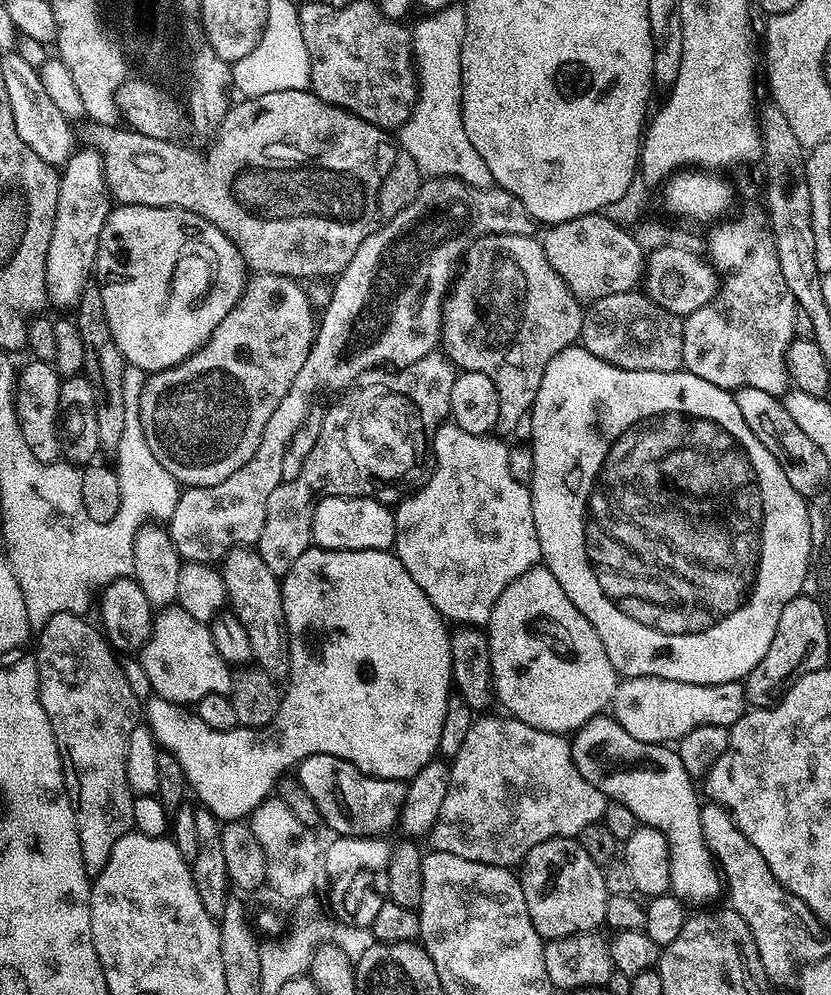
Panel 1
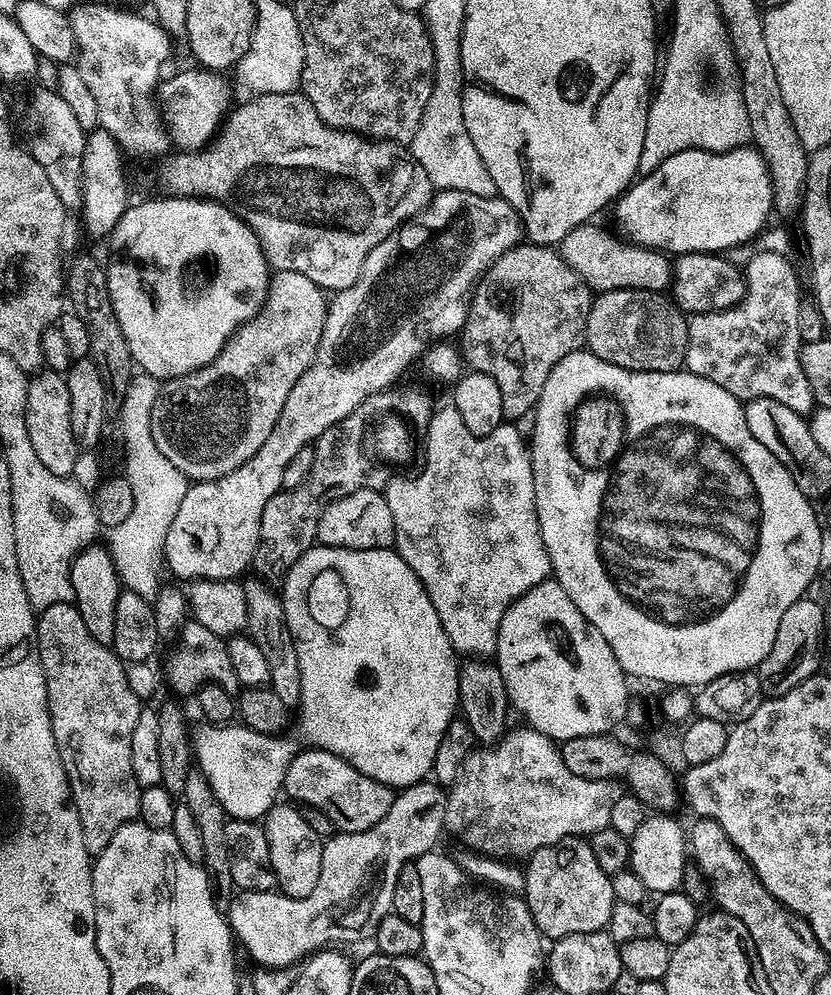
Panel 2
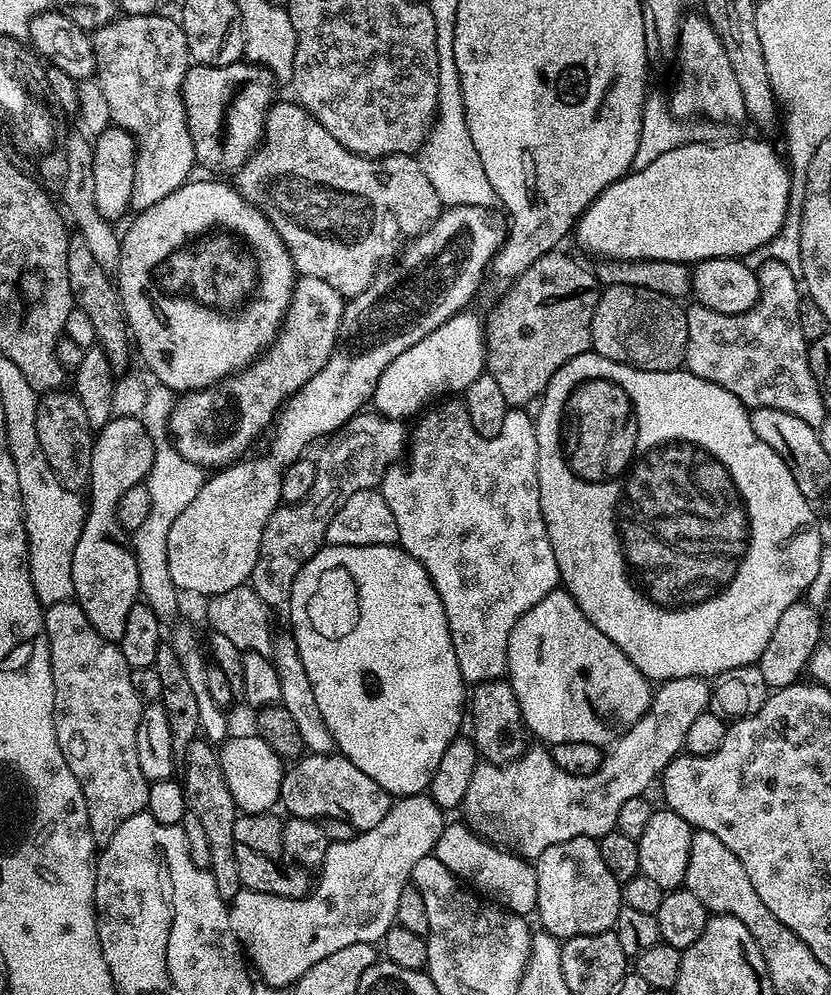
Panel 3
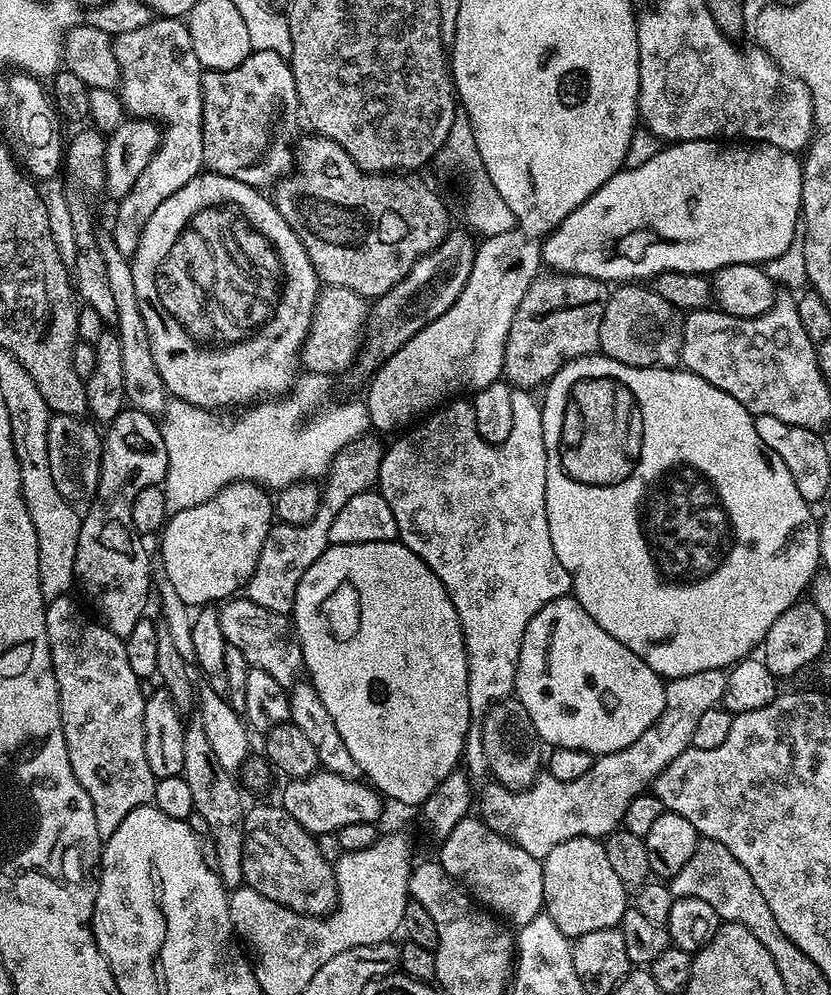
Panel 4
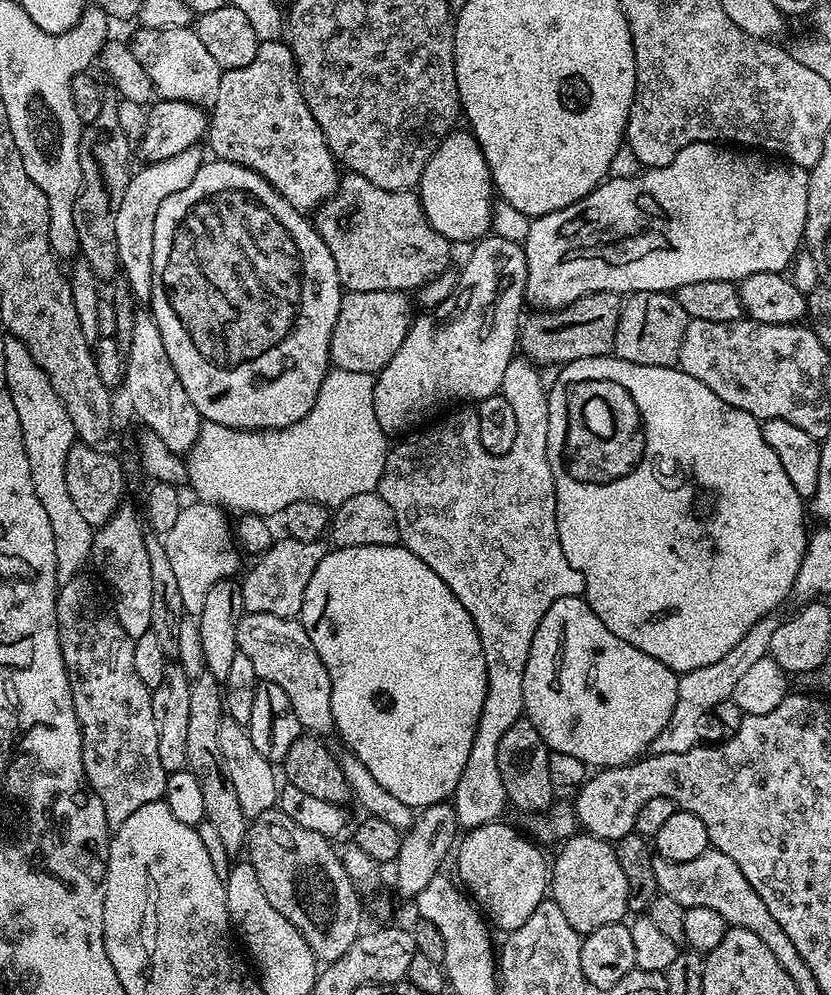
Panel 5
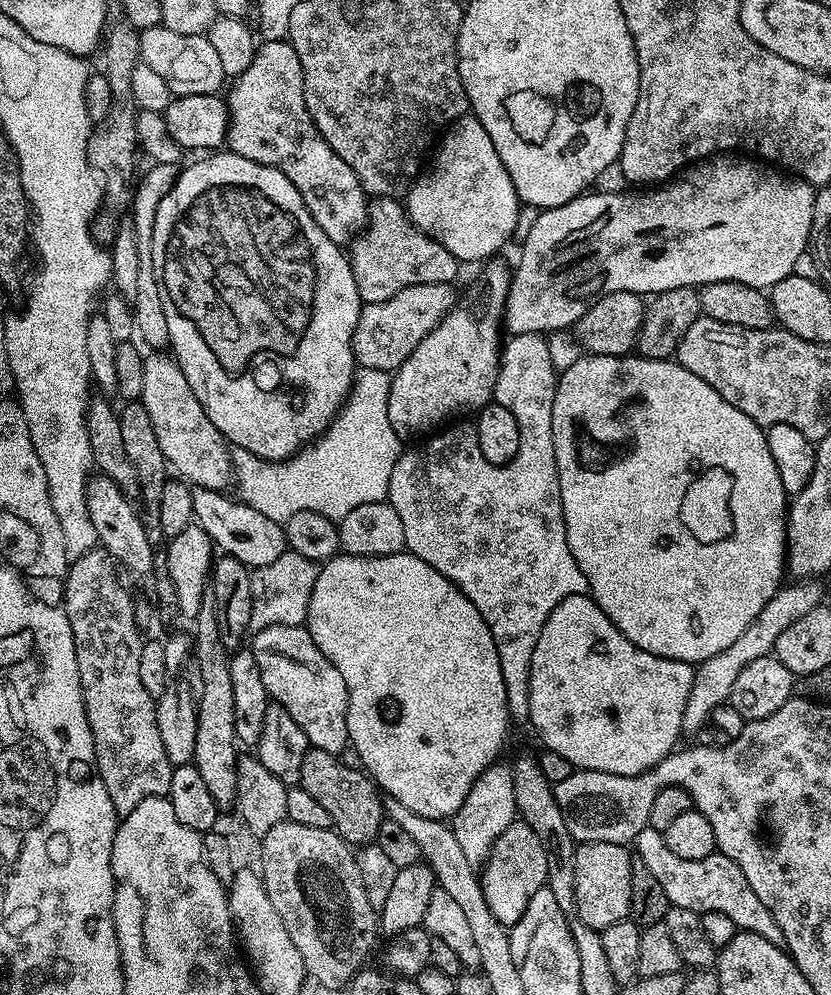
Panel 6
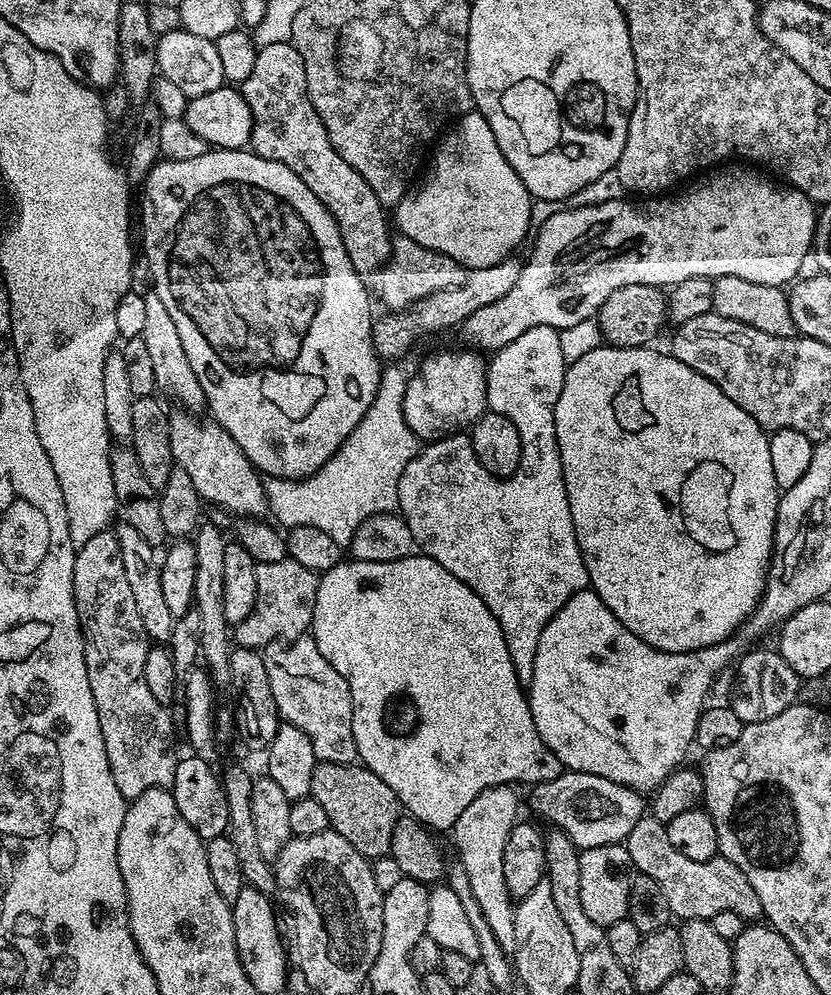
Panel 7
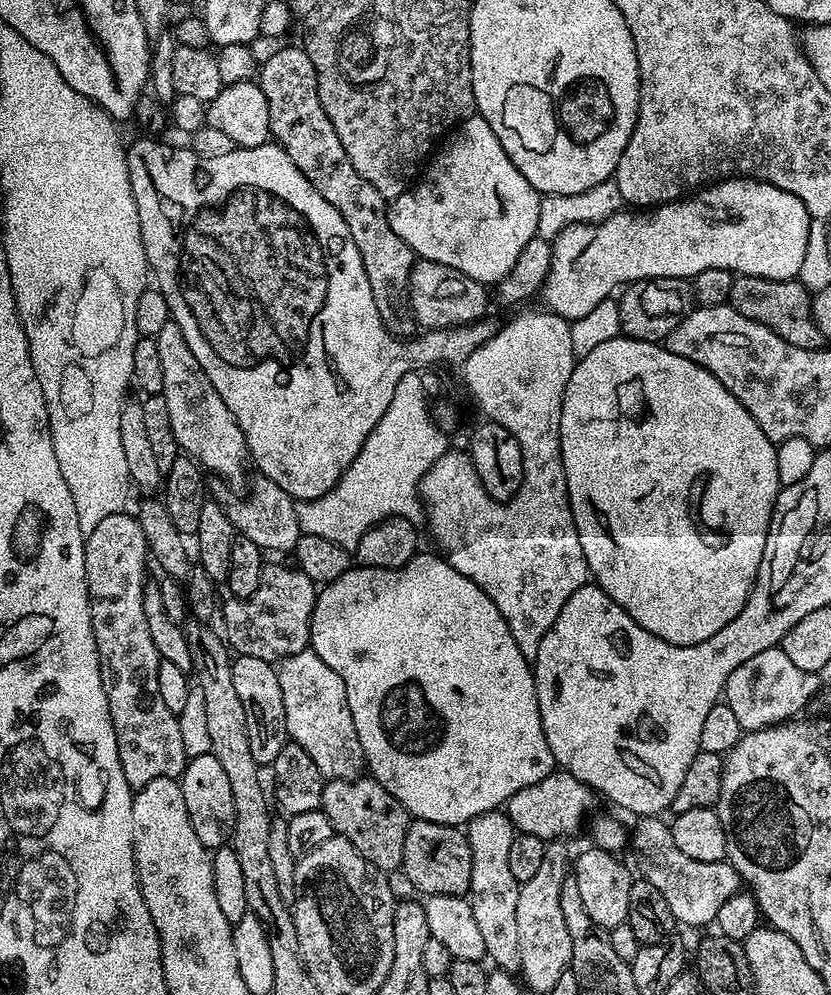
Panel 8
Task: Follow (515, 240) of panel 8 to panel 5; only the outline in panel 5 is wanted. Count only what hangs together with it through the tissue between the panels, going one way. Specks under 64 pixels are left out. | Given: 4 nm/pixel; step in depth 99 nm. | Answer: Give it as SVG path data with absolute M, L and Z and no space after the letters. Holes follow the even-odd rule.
M453 130L430 158L418 185L418 195L428 221L434 226L434 230L438 230L438 234L442 234L450 242L476 242L487 237L494 224L492 175L471 131L460 131Z

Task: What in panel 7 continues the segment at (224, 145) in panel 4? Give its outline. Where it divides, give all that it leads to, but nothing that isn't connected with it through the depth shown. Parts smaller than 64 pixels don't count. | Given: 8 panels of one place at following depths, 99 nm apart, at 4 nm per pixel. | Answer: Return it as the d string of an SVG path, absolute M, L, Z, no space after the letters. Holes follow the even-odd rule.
M274 42L270 46L259 49L254 58L254 71L250 78L246 78L239 85L240 93L246 98L252 115L251 151L257 156L271 160L273 164L286 166L289 172L293 172L298 180L309 188L314 198L334 218L334 222L340 227L342 242L346 246L346 254L350 254L350 262L358 275L365 278L371 277L379 268L383 268L389 256L392 254L393 237L388 236L388 224L384 221L385 205L366 186L366 178L334 150L330 138L326 134L326 126L322 126L322 118L318 118L318 110L310 102L310 94L306 90L306 66L302 66L302 54L290 42Z

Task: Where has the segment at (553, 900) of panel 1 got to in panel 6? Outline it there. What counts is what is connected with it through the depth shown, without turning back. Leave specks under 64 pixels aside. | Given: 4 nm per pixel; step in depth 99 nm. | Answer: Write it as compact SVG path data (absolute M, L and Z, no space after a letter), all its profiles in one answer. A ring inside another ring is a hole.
M589 844L581 847L574 862L575 916L597 930L614 926L630 916L630 874L633 857L622 844Z

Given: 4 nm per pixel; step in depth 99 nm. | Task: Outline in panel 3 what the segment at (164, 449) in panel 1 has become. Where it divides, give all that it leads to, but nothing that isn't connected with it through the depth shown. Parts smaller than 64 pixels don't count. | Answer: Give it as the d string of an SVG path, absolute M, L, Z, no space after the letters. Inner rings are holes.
M300 276L292 288L292 304L276 333L276 339L260 353L251 364L247 364L240 371L211 384L209 388L200 388L196 392L183 393L172 407L170 421L170 439L175 444L178 454L190 462L200 465L205 470L219 470L243 457L244 452L260 436L264 427L273 423L282 405L289 396L294 395L330 358L340 340L340 323L344 313L346 297L330 282L322 282L322 278Z

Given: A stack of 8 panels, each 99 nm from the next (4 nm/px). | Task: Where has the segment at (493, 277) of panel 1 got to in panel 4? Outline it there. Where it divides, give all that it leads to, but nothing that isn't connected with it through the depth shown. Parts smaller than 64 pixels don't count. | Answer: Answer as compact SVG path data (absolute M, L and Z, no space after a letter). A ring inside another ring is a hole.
M547 275L533 279L514 314L514 322L510 322L502 376L516 390L539 389L564 364L600 352L600 327L609 285L589 276Z

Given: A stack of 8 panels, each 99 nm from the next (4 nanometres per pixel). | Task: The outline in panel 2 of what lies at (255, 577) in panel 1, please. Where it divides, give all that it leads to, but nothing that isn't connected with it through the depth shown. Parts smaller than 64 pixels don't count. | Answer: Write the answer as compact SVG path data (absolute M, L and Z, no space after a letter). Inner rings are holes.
M255 579L243 581L246 594L246 614L248 615L246 632L258 646L258 650L262 650L262 654L270 666L268 684L274 690L274 694L278 694L278 698L282 698L284 705L292 710L299 705L302 694L302 674L298 670L298 650L292 647L292 636L288 633L283 599L277 593L275 596L268 589L271 587L263 579Z

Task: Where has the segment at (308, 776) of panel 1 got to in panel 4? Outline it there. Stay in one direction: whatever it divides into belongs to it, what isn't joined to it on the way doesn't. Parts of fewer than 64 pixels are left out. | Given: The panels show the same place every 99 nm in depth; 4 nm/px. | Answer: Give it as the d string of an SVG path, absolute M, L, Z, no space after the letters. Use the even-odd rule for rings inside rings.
M317 770L307 778L292 778L284 788L282 807L305 830L313 834L335 834L342 826L358 822L376 824L379 821L382 797L375 788L363 783L360 785L360 782L356 778L339 776L323 770Z

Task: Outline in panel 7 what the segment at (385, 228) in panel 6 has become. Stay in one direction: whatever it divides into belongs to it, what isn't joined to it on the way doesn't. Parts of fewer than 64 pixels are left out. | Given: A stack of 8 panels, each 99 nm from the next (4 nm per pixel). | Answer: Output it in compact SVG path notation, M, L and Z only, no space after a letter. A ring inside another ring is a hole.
M397 235L393 239L392 254L388 261L385 262L383 268L379 268L374 273L375 280L375 299L377 301L380 299L388 312L398 312L411 308L413 304L417 304L438 290L457 288L459 284L468 280L468 272L454 258L430 250L426 246L414 242L408 236Z

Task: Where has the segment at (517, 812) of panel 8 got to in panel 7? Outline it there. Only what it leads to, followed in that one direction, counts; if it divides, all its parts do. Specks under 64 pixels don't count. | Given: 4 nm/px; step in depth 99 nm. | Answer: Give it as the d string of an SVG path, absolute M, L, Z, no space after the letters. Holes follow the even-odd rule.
M561 771L553 775L551 780L542 780L535 785L532 792L532 808L544 820L549 820L553 829L565 832L574 841L577 848L593 848L607 844L624 844L630 830L638 826L638 822L646 815L646 800L633 788L610 782L610 778L598 778L598 774L585 772Z

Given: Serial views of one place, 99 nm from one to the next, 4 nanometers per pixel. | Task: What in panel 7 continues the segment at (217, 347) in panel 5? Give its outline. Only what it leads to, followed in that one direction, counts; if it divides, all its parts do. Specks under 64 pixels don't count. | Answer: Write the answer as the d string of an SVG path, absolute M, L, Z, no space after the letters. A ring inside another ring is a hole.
M209 150L206 154L202 154L202 158L190 158L190 162L160 158L149 170L148 177L143 182L142 191L148 195L148 209L144 212L145 218L148 219L148 225L144 228L144 256L148 259L149 270L152 271L151 287L158 294L158 298L162 298L170 318L174 318L174 326L178 329L178 335L182 338L182 346L186 350L186 358L190 361L190 367L193 368L194 374L198 374L198 382L202 382L207 411L212 411L209 412L211 419L220 424L226 430L226 434L230 434L230 438L234 438L234 442L238 442L242 454L246 454L246 458L255 466L257 472L265 477L278 480L305 480L307 476L313 476L338 451L342 442L346 442L346 438L350 438L354 426L358 426L358 422L362 422L362 418L370 410L370 406L378 394L382 371L382 361L372 348L374 315L372 316L373 301L370 299L370 288L369 285L368 288L364 285L367 284L365 277L358 275L354 270L354 266L350 262L350 254L346 254L346 246L342 242L340 227L334 222L334 218L326 210L326 206L322 206L318 202L318 198L312 196L309 188L305 188L304 183L298 180L293 172L289 172L286 166L273 164L271 160L257 156L251 150Z

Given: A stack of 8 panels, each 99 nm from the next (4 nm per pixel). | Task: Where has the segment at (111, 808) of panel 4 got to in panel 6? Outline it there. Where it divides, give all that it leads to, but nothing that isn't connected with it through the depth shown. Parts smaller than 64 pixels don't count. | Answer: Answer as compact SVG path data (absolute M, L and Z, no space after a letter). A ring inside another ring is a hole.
M102 547L91 548L86 554L82 554L82 558L71 561L68 566L68 574L64 578L64 609L66 610L66 618L70 618L70 630L74 634L74 646L78 654L78 678L82 682L82 690L84 691L84 705L86 706L86 718L90 722L90 730L94 734L94 754L96 755L96 774L102 778L102 782L106 786L106 794L110 794L110 802L114 802L114 810L117 817L123 818L130 814L130 810L134 810L134 806L138 806L138 802L142 802L151 796L167 797L170 790L170 778L174 765L170 762L170 758L166 758L166 749L162 746L162 734L158 734L158 718L156 717L156 700L150 694L146 694L146 686L142 686L142 678L138 675L138 665L142 655L142 646L144 640L140 632L141 625L136 623L136 604L130 593L124 589L124 584L120 581L121 573L118 571L116 559L111 556L108 551Z

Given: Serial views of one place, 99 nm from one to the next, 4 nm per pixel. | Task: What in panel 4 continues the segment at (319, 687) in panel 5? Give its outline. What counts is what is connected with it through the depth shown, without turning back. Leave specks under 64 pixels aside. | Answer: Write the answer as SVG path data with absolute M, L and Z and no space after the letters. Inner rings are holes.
M229 598L219 605L218 611L224 641L230 648L242 650L251 667L266 670L270 678L285 686L291 685L299 677L296 675L301 675L304 659L287 615L266 610L266 606L258 606L247 598Z

